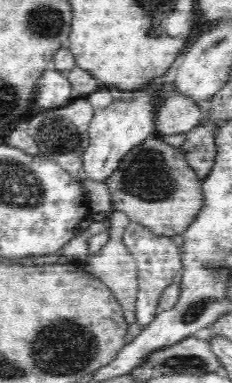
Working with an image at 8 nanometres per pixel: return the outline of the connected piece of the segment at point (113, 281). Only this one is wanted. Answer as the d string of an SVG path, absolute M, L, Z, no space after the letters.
M114 210L109 213L106 221L109 241L101 248L101 251L97 251L97 253L93 253L87 257L87 270L89 270L91 274L95 274L105 287L113 293L115 300L119 302L119 306L121 306L121 310L123 310L125 322L131 325L136 323L135 307L137 294L139 293L138 268L132 254L122 242L124 227L127 227L127 224L131 221L127 214L119 210Z

